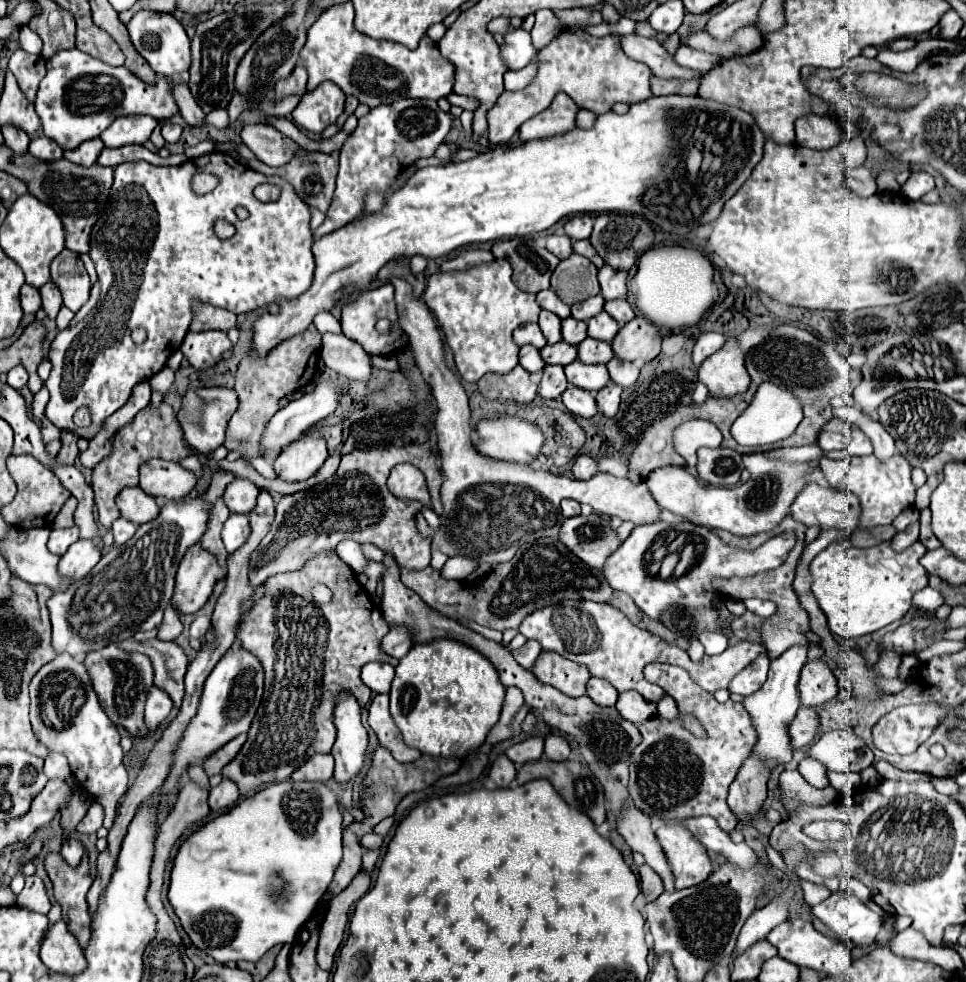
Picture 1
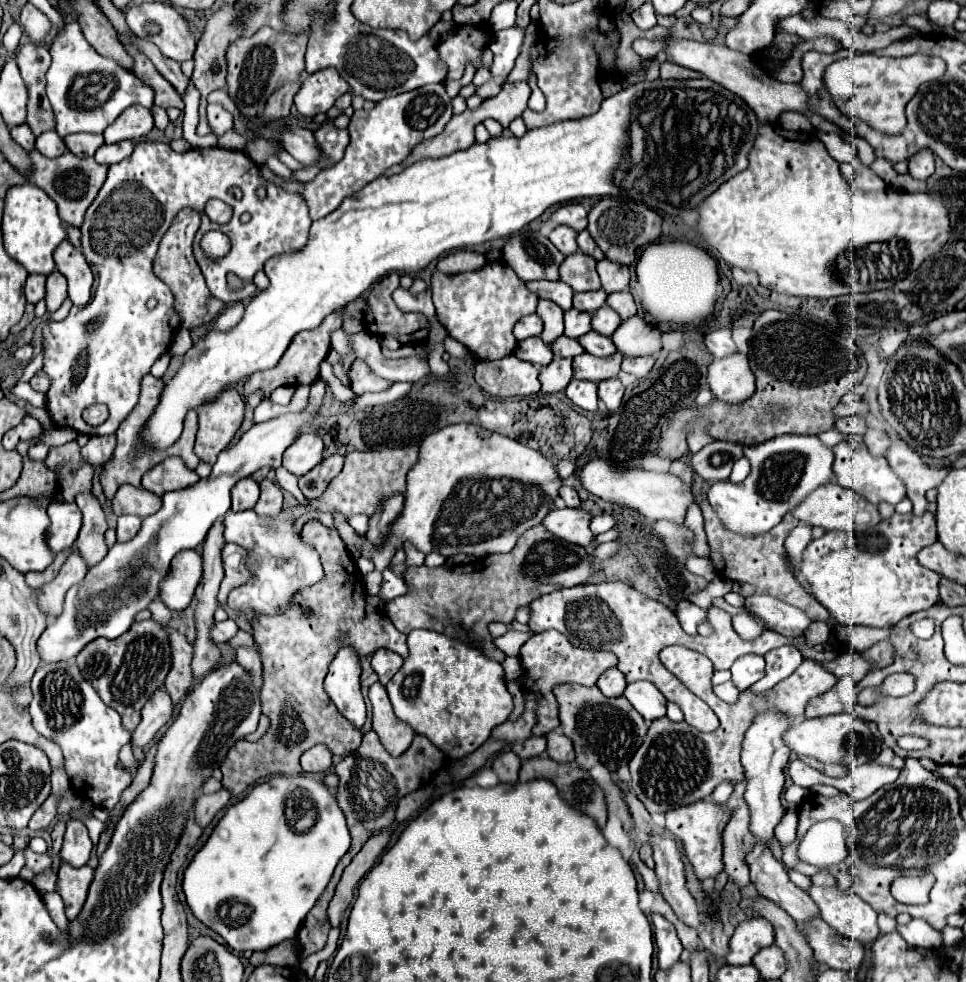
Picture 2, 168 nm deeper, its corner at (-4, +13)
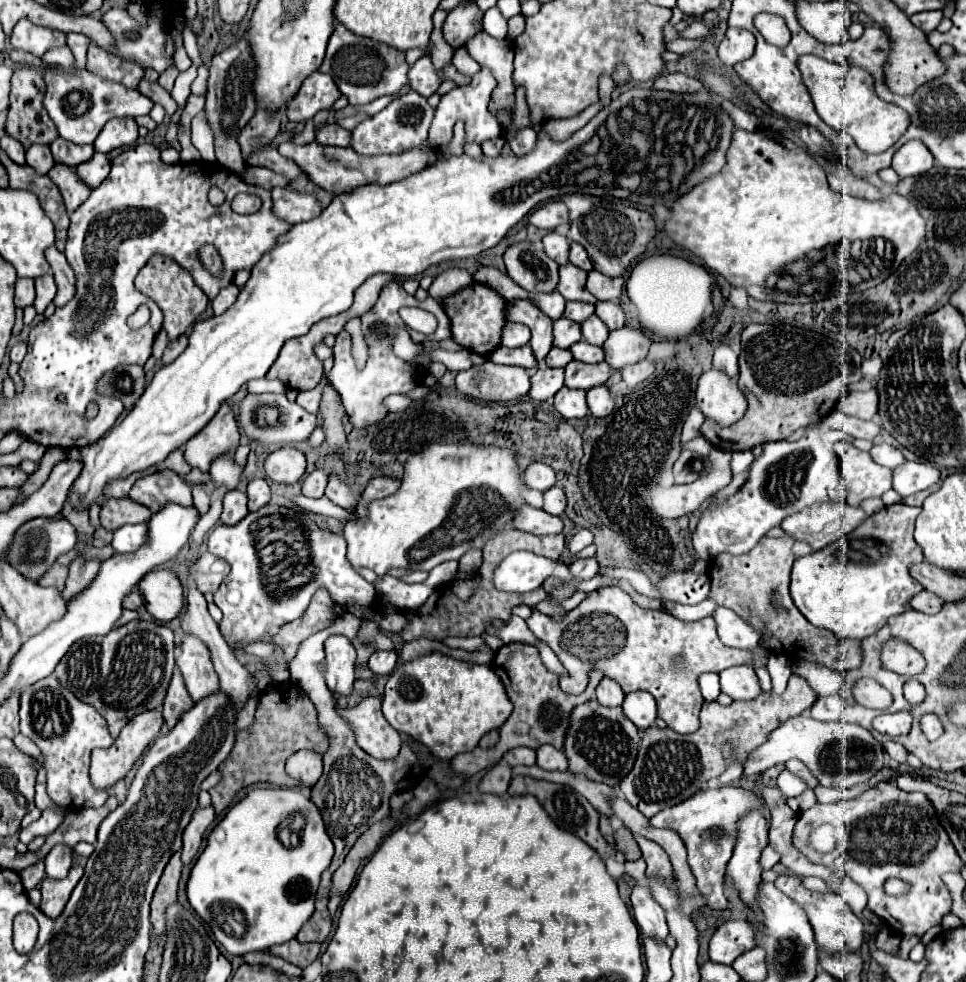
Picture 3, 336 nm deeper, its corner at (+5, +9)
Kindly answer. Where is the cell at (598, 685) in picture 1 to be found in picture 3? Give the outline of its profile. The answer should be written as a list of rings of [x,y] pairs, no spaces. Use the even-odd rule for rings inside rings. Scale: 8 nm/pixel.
[[[602,678],[596,688],[596,700],[604,706],[620,706],[624,702],[624,690],[612,678]]]

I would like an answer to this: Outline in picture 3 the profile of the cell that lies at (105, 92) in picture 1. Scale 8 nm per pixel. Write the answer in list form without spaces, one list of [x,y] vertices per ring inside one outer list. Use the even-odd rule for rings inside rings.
[[[66,34],[66,46],[74,54],[74,66],[52,66],[44,72],[46,82],[46,94],[44,94],[44,108],[48,110],[52,122],[58,128],[58,134],[74,144],[94,144],[98,132],[104,128],[104,124],[110,118],[116,116],[144,116],[150,114],[154,102],[146,96],[142,96],[134,88],[126,88],[118,82],[106,80],[102,76],[96,76],[86,70],[86,50],[88,50],[90,38],[78,36],[78,34]]]

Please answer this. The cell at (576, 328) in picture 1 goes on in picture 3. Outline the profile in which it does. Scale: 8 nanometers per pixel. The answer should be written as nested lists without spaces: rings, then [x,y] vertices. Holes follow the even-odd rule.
[[[558,318],[554,322],[554,346],[570,348],[580,338],[582,338],[582,330],[578,322],[572,322],[568,318]]]

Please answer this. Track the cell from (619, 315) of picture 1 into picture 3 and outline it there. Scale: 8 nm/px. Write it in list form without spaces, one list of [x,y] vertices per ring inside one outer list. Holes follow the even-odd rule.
[[[596,302],[596,316],[610,328],[622,328],[624,326],[624,310],[618,302]]]

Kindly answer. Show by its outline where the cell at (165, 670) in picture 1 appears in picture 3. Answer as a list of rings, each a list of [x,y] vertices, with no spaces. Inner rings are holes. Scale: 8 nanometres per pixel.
[[[174,670],[174,676],[170,680],[170,686],[168,686],[168,692],[166,692],[166,698],[164,698],[164,710],[162,710],[168,728],[174,728],[174,724],[178,722],[178,716],[182,712],[186,712],[186,708],[190,704],[192,704],[192,698],[186,690],[184,678],[178,670]]]

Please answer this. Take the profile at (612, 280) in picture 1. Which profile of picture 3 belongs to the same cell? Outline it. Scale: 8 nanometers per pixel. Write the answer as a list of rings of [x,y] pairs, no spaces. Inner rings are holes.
[[[592,270],[588,274],[586,288],[590,294],[594,294],[600,300],[618,300],[624,290],[624,278],[610,278]]]

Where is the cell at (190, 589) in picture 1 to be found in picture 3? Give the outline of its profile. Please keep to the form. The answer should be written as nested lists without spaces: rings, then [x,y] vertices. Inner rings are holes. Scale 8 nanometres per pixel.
[[[154,570],[138,584],[146,610],[162,622],[176,618],[184,606],[184,590],[178,576],[170,570]]]

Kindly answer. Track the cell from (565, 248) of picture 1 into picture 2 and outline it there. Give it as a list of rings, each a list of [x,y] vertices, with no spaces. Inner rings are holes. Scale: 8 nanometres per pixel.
[[[557,226],[551,234],[549,234],[549,240],[555,244],[555,248],[569,256],[569,254],[575,254],[577,252],[577,232],[573,228],[567,228],[567,226]]]

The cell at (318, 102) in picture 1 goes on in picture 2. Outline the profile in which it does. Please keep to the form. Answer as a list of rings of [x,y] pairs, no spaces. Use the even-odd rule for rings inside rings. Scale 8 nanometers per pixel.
[[[335,68],[319,70],[301,82],[299,92],[295,94],[295,106],[299,114],[313,118],[319,112],[327,112],[347,90],[349,84],[339,76]]]

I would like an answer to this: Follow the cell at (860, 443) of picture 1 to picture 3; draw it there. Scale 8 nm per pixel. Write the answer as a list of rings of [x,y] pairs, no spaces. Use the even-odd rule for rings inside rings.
[[[874,444],[874,446],[870,448],[870,456],[872,456],[874,462],[878,462],[878,464],[882,464],[882,466],[886,466],[886,468],[896,468],[896,466],[902,464],[902,460],[904,460],[902,452],[896,450],[896,448],[890,446],[890,444]]]

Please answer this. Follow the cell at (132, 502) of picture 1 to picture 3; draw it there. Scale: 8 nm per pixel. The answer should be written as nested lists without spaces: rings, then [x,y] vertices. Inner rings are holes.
[[[108,498],[102,502],[102,512],[100,512],[100,524],[106,530],[116,530],[124,524],[138,524],[150,520],[152,512],[130,500],[130,498]]]

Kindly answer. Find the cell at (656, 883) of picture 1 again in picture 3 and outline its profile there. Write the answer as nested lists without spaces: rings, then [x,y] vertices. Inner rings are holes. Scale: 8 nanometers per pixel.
[[[618,828],[616,834],[614,834],[614,838],[616,838],[616,850],[620,850],[626,856],[626,860],[634,862],[634,860],[642,858],[640,848],[638,848],[638,844],[632,838],[632,832],[628,828]]]

